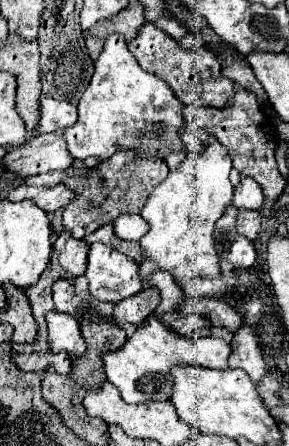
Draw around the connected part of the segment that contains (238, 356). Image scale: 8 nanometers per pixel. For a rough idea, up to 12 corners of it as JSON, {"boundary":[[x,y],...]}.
{"boundary":[[242,325],[232,339],[230,369],[252,381],[268,375],[256,337]]}

